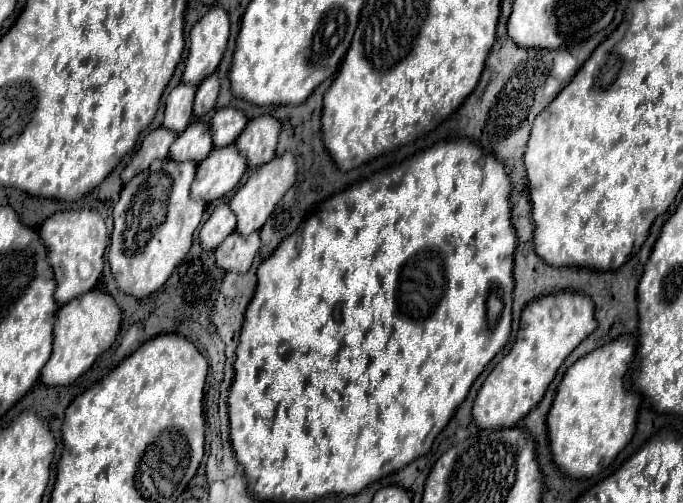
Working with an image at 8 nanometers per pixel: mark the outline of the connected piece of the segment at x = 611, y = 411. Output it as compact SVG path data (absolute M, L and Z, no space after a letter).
M618 337L568 367L548 411L548 441L556 467L570 479L598 475L630 443L636 429L640 395L628 393L624 375L634 359L634 339Z

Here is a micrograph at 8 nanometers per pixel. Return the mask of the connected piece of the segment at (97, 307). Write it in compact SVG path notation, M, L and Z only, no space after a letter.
M100 289L88 291L82 297L76 297L70 303L66 303L56 315L54 351L42 369L40 381L48 387L58 387L58 385L68 385L74 379L78 379L84 371L92 367L98 355L102 355L114 345L118 329L120 329L120 321L122 321L120 307L108 293Z

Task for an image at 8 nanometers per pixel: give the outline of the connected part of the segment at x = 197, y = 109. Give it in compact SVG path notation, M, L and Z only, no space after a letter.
M216 75L206 77L198 89L196 89L196 99L194 99L194 117L202 117L206 115L210 109L214 109L216 105L216 97L220 91L220 81Z

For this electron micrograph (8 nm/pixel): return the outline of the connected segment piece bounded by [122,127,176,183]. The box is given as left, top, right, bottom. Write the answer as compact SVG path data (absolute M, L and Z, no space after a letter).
M160 127L160 129L150 131L142 139L138 153L132 157L132 161L128 163L128 167L122 171L122 181L124 183L130 183L130 179L134 175L146 171L152 165L152 161L166 159L168 157L168 149L174 143L174 139L176 139L176 133L172 133L166 127Z

